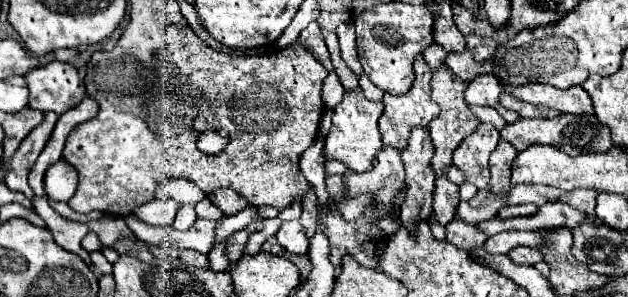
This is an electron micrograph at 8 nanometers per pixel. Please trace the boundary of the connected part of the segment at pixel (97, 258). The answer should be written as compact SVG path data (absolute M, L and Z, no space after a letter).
M90 252L90 260L92 260L92 266L98 268L102 274L110 274L112 272L112 264L104 258L102 252Z

